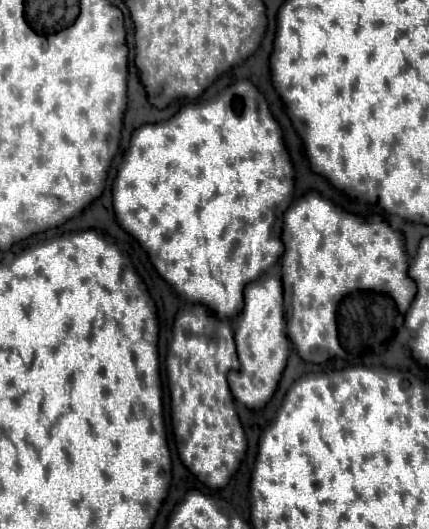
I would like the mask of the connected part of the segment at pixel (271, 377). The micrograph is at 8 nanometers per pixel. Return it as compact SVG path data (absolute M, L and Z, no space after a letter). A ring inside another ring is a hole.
M265 275L263 279L249 283L243 291L243 301L245 305L235 329L239 369L229 371L227 381L235 401L243 403L247 409L261 409L273 397L289 353L289 341L283 321L283 289L279 277Z

